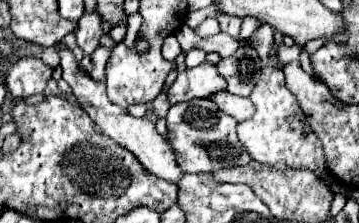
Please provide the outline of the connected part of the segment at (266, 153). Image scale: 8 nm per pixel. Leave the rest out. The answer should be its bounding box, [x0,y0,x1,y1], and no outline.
[237,24,327,174]

